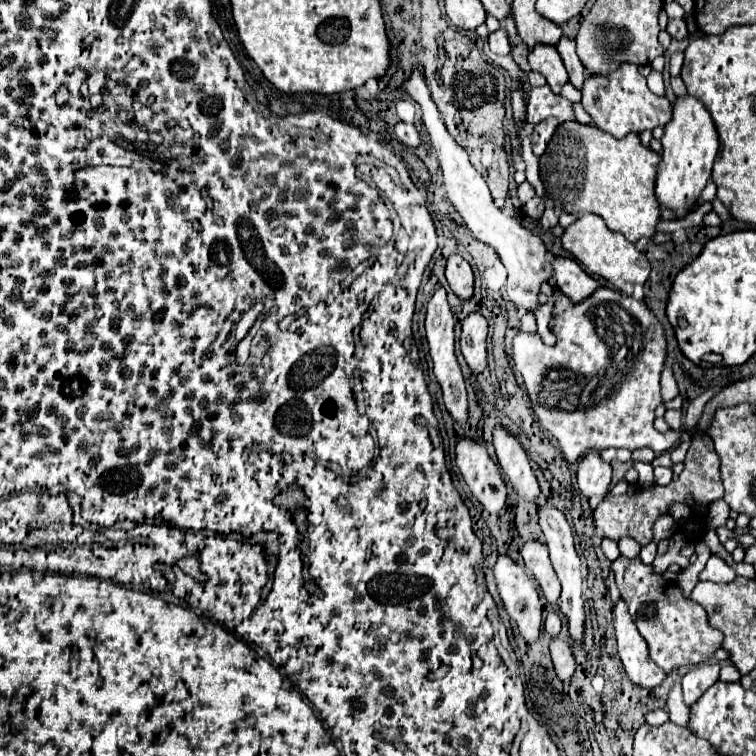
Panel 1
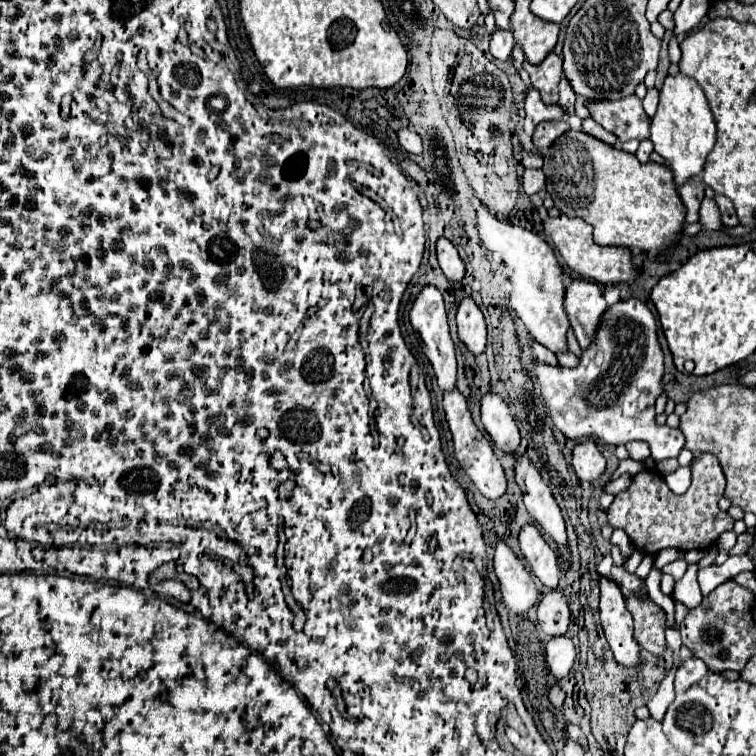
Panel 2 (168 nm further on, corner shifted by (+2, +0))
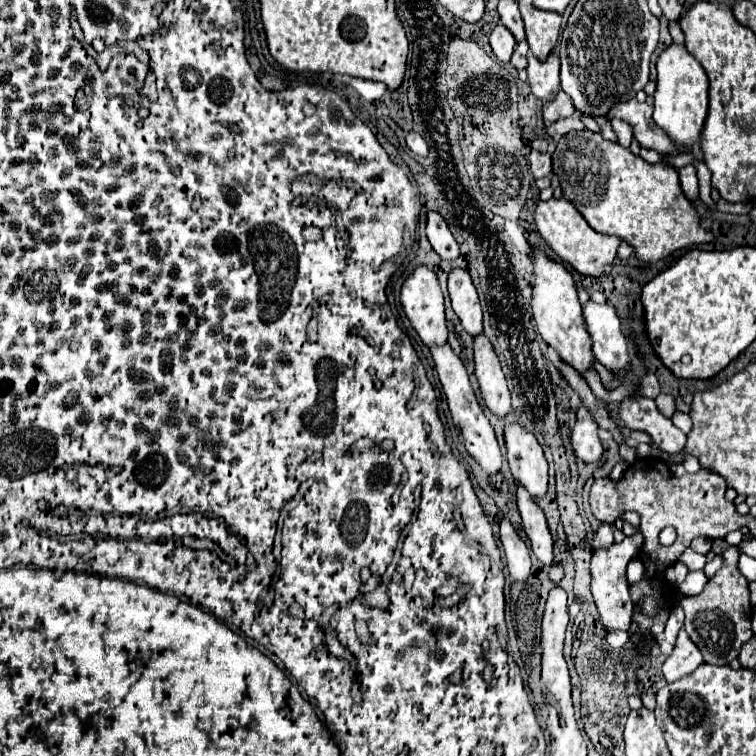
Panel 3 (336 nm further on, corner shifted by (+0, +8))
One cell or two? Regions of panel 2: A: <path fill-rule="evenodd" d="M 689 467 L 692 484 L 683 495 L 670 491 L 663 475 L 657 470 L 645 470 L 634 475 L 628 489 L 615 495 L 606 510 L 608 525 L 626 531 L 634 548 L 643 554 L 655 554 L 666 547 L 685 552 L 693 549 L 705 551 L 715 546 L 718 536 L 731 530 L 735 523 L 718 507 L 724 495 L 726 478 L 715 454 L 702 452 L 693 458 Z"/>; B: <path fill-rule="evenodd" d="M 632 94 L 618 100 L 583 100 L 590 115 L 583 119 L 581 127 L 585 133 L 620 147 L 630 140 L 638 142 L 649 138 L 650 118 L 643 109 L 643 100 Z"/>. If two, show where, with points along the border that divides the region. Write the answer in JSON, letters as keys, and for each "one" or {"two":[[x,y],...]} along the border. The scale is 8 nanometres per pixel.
{"A":"one","B":{"two":[[589,117],[606,131],[610,132],[619,143]]}}

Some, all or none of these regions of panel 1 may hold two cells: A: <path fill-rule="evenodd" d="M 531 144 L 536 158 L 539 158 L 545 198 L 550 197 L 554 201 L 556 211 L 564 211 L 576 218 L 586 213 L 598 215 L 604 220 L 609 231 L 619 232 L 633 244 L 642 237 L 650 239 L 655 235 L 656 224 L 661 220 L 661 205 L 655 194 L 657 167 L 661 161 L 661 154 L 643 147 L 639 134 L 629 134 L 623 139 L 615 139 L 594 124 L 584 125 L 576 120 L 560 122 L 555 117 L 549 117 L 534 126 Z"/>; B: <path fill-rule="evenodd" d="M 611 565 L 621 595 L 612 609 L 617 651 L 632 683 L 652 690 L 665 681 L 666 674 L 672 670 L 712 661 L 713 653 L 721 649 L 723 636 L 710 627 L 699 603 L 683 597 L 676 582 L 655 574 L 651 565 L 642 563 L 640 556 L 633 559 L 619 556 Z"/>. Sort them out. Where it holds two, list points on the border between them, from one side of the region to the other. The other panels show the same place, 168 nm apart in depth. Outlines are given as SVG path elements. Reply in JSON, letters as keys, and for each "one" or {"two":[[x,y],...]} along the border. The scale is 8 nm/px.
{"A":{"two":[[560,122],[549,140],[539,158]]},"B":{"two":[[621,596],[627,605],[632,622],[647,645],[649,657],[666,673]]}}

